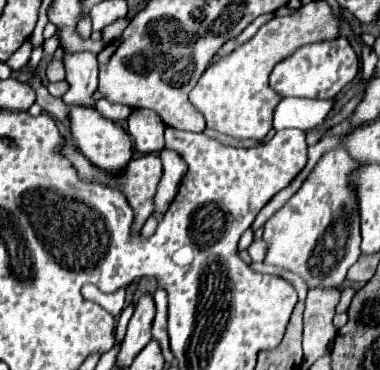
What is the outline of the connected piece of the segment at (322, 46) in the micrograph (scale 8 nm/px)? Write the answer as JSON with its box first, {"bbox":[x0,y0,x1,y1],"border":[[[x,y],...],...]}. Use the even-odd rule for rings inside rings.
{"bbox":[270,37,360,99],"border":[[[346,37],[328,39],[322,43],[310,43],[300,47],[290,55],[290,59],[282,59],[270,73],[270,87],[278,91],[282,97],[306,97],[306,99],[330,99],[342,91],[360,71],[360,59],[352,49]]]}

